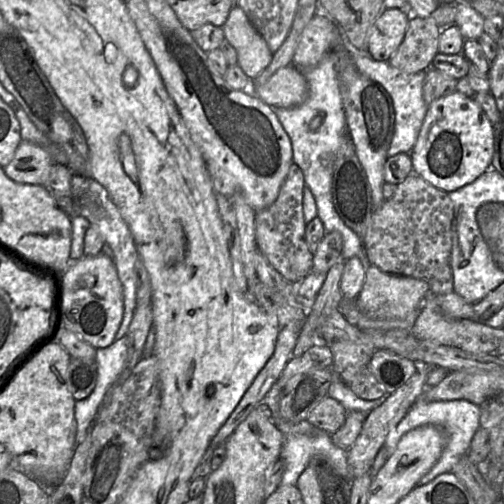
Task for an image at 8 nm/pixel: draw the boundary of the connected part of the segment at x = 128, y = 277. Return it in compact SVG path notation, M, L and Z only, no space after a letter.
M75 174L72 179L72 191L76 199L76 211L85 217L91 224L98 226L100 232L113 251L113 260L117 269L118 277L123 286L124 314L115 340L126 336L132 321L136 302L136 273L135 263L140 258L134 238L128 224L122 217L118 207L110 197L108 190L97 180L81 174Z

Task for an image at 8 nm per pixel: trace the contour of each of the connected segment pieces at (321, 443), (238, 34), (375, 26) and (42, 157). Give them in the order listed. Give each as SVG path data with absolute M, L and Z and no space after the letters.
M275 383L262 400L262 403L266 403L271 409L271 420L284 434L280 459L284 461L285 470L280 485L296 485L300 475L307 468L311 458L315 455L326 456L342 476L349 478L347 459L348 450L337 448L333 443L330 434L323 430L316 429L308 420L294 424L281 418L280 398L282 390L283 387L278 383Z
M233 6L223 25L225 39L235 48L238 65L253 81L271 63L273 53L240 6Z
M398 8L384 9L371 26L366 52L377 61L389 61L402 43L412 14Z
M21 140L13 159L5 166L5 174L15 182L44 185L54 160L42 146Z

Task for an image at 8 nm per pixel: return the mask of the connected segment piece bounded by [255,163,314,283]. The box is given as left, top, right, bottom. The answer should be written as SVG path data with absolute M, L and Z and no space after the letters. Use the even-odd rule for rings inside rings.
M293 163L280 188L279 195L270 206L256 211L255 233L257 247L285 280L299 283L313 270L313 254L306 242L306 221L303 213L304 174Z

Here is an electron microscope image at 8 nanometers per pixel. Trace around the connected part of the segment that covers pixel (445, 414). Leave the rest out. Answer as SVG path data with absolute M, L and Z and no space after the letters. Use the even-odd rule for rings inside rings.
M419 397L409 408L404 418L397 426L390 431L384 448L388 454L392 455L401 438L409 431L424 425L437 425L441 427L446 434L446 444L441 456L433 467L420 479L418 486L428 484L437 476L452 471L457 462L467 455L473 437L480 426L481 408L467 400L449 400L449 401L426 401Z

